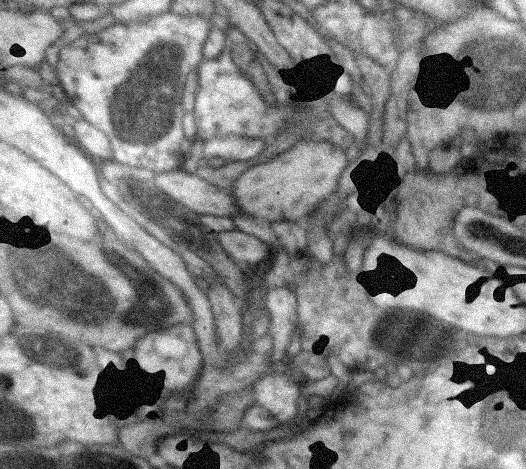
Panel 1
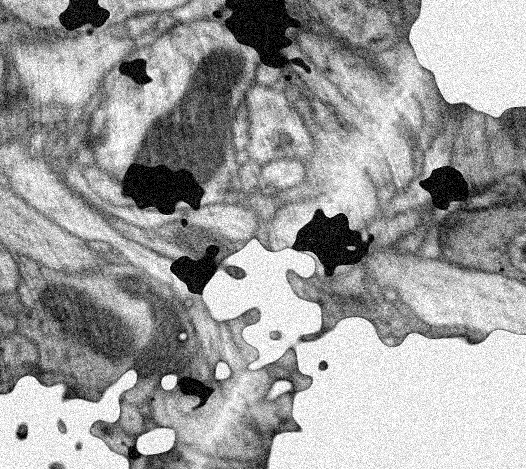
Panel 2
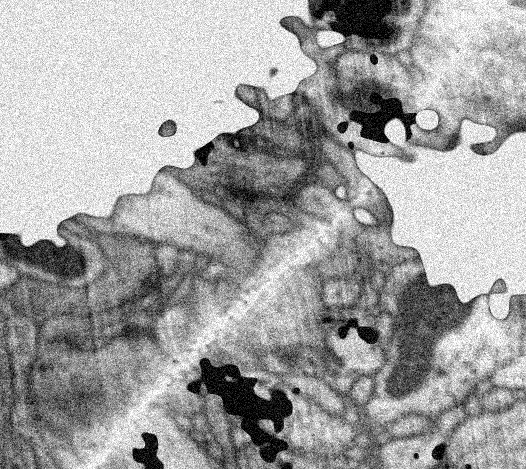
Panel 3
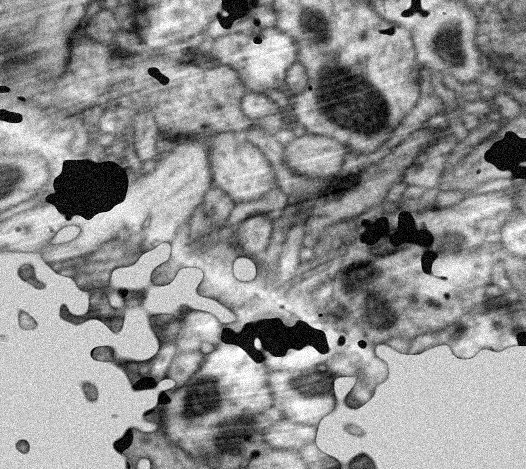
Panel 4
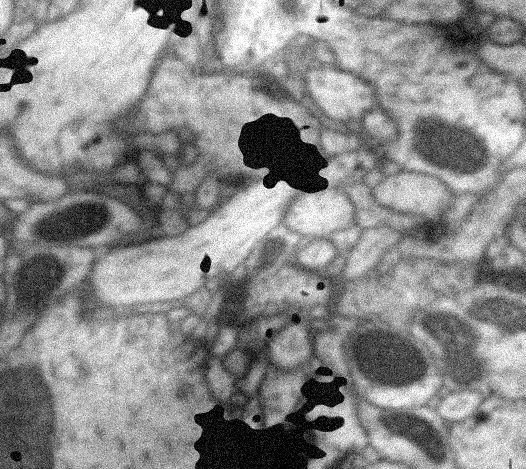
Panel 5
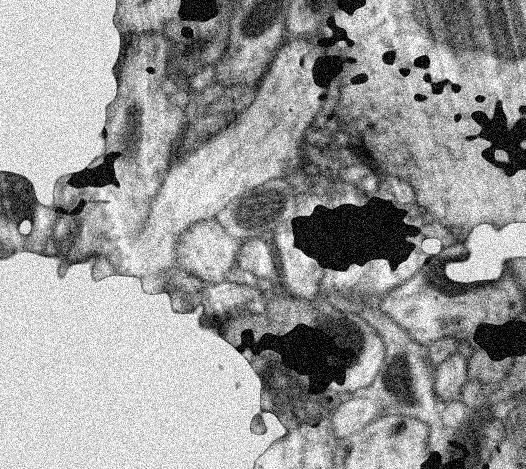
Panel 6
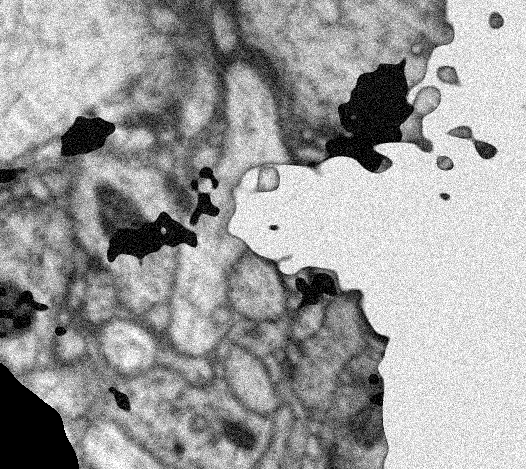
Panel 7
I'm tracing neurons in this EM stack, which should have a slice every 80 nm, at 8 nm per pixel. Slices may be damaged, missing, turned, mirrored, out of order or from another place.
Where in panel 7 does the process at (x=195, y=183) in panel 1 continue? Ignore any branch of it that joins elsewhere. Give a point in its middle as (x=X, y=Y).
(x=248, y=380)

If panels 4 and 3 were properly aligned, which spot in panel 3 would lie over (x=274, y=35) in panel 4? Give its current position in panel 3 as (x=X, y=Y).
(x=369, y=368)

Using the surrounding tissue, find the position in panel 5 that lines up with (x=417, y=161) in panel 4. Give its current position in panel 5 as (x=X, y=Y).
(x=508, y=212)

